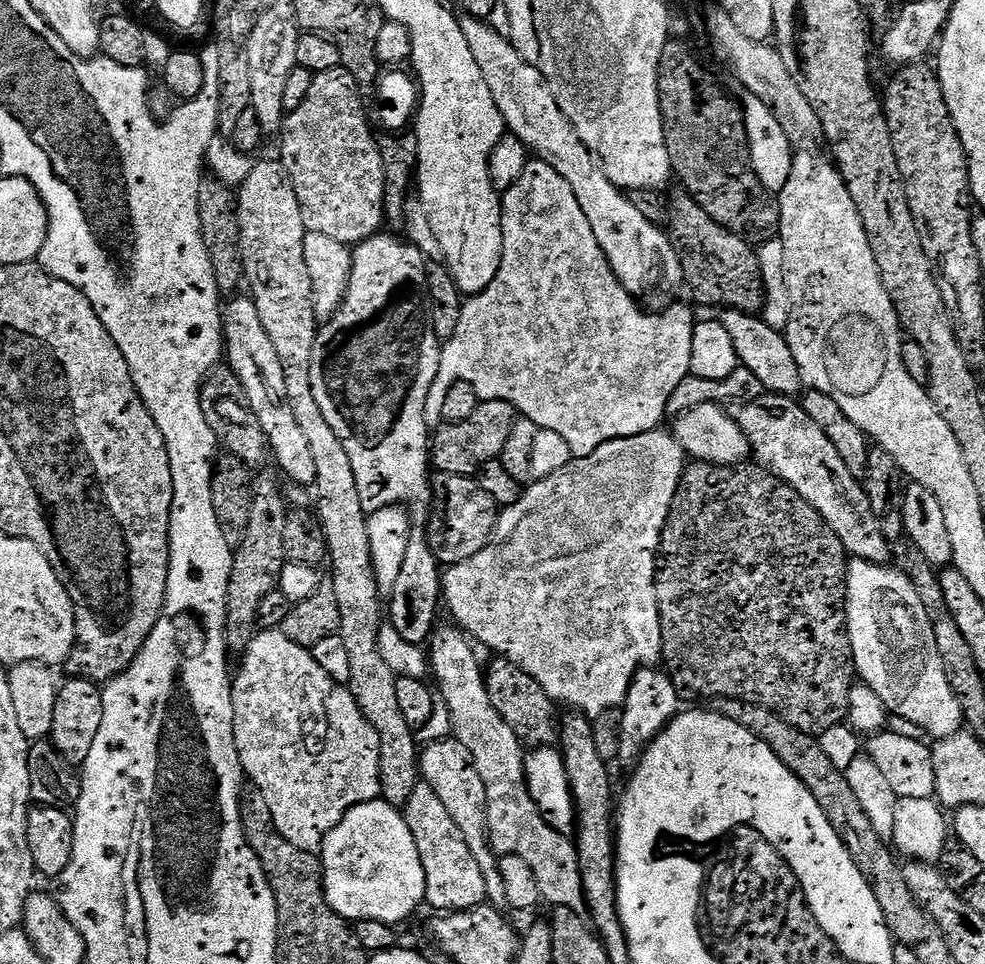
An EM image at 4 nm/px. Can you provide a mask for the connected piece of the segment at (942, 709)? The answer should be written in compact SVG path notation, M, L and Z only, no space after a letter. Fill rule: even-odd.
M853 559L848 565L848 637L852 643L854 672L878 698L882 698L889 713L908 718L920 726L924 733L933 737L953 736L961 731L964 715L958 704L954 690L950 688L950 678L942 666L942 654L938 654L936 628L932 625L926 606L918 594L913 577L899 572L893 566L871 564L865 560Z

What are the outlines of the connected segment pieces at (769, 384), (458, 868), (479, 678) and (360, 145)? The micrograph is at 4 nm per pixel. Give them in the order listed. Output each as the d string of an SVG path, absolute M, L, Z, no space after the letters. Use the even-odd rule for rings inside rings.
M733 308L723 309L718 319L730 333L742 367L756 375L758 382L762 382L765 393L793 398L801 395L802 377L798 370L798 362L794 362L794 350L790 350L784 332L774 330L759 315Z
M423 782L410 794L410 802L403 809L404 821L410 826L410 834L414 834L414 842L418 842L418 854L422 858L422 870L426 870L427 907L437 908L440 914L465 912L476 908L488 900L486 878L482 878L482 866L474 862L474 854L470 854L470 846L466 846L466 838L462 830L458 830L454 818L446 810L442 798L430 790Z
M451 627L435 629L430 644L430 672L439 699L444 700L450 710L452 736L474 754L474 766L478 766L478 774L482 774L488 795L488 841L492 851L497 857L517 856L531 866L545 905L587 913L576 845L569 837L558 834L538 810L528 789L528 775L524 773L525 745L521 744L518 734L506 726L506 718L494 710L485 669L482 664L480 668L480 660L476 657L477 649L459 627Z
M343 68L334 71L315 73L310 86L310 91L306 94L306 99L302 106L295 112L289 113L284 119L284 126L280 132L282 138L282 154L280 154L281 164L286 166L287 173L290 174L291 181L294 182L294 190L298 196L299 206L302 208L303 226L307 233L329 235L330 238L337 239L338 242L355 246L369 237L377 235L383 227L384 217L384 196L385 196L385 164L383 153L377 146L376 136L369 120L368 110L362 102L363 97L357 80L349 71Z

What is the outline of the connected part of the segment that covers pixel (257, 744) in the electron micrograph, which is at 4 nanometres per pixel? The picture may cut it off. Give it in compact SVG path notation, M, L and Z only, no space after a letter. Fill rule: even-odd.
M260 630L256 637L250 641L247 650L242 654L244 660L240 664L240 669L235 669L232 682L232 701L234 702L234 746L238 746L238 758L244 768L245 777L252 780L251 787L266 798L266 803L270 805L270 815L274 817L274 826L278 826L278 834L286 838L298 850L319 853L324 846L324 839L342 818L354 806L365 804L371 800L381 799L380 794L380 739L374 730L374 726L362 714L358 702L352 697L351 691L345 685L334 682L318 662L314 662L311 651L298 642L290 642L282 630Z

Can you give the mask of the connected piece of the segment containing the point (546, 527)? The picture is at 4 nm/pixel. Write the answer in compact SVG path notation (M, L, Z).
M657 430L630 438L611 440L598 446L594 454L575 457L566 466L562 466L558 474L550 474L550 478L542 478L527 485L520 500L499 513L491 542L482 550L478 550L474 558L451 565L442 576L442 600L447 611L448 608L452 611L453 618L457 620L453 621L477 645L485 644L486 647L493 648L497 657L514 662L519 668L526 670L526 674L530 674L530 678L540 683L542 690L546 690L548 697L557 705L569 704L569 709L589 718L604 716L619 709L637 672L641 668L659 665L664 655L656 593L656 569L660 539L668 524L668 518L672 515L672 503L676 501L676 491L680 488L680 479L684 476L686 467L684 447L676 441L671 431L664 431Z

